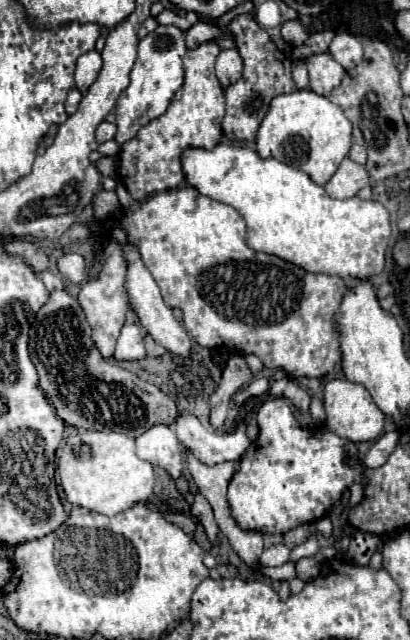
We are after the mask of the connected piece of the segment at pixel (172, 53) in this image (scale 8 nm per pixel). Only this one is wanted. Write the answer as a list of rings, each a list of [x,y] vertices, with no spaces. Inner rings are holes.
[[[158,26],[154,32],[150,32],[146,38],[140,40],[138,58],[136,58],[132,72],[130,72],[130,84],[120,94],[120,98],[116,102],[118,132],[116,132],[114,140],[120,146],[124,142],[128,142],[130,138],[134,138],[146,122],[150,122],[166,112],[170,100],[184,84],[182,60],[186,56],[186,50],[188,48],[184,42],[184,32],[178,30],[176,26]]]

